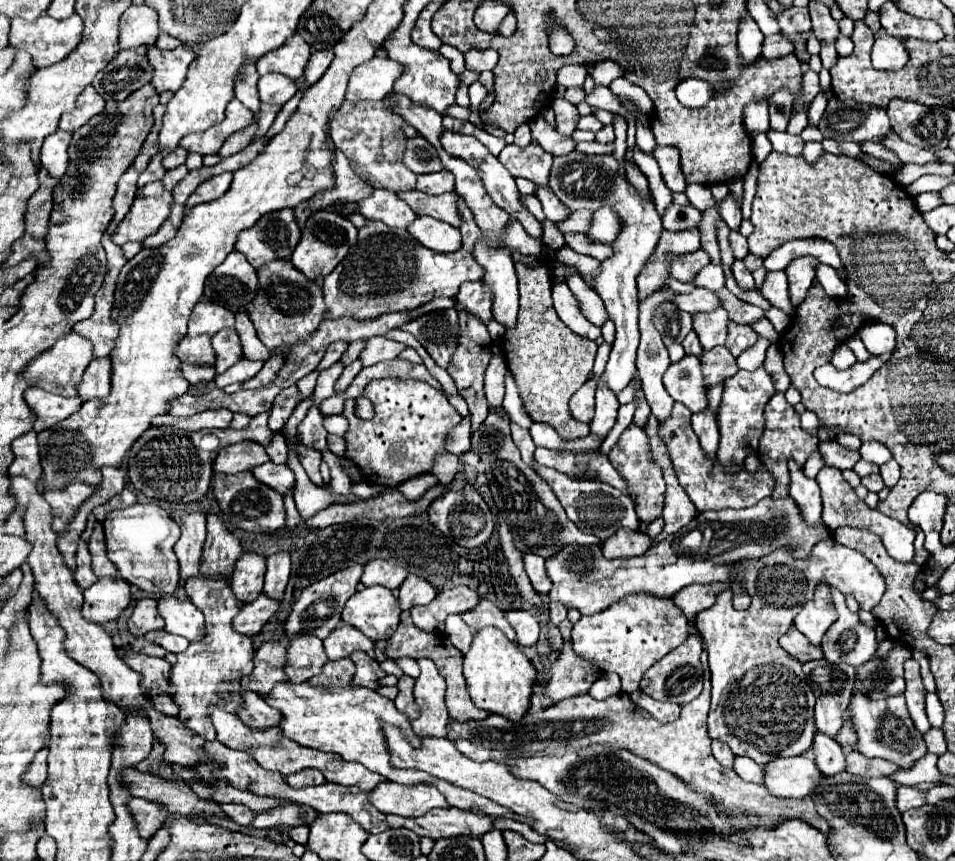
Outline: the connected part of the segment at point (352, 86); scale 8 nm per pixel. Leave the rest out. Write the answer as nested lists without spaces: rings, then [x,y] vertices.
[[[373,57],[361,63],[347,87],[347,101],[379,101],[393,93],[393,83],[405,73],[405,65],[389,59],[389,57]]]

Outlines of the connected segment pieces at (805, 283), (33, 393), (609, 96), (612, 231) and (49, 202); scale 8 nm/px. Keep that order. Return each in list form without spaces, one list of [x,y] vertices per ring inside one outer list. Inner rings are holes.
[[[799,257],[791,261],[785,269],[789,277],[789,297],[795,307],[805,299],[807,291],[815,281],[815,265],[817,265],[817,259],[813,257]]]
[[[29,387],[25,391],[25,401],[35,413],[35,431],[45,431],[59,421],[71,417],[81,409],[81,399],[79,397],[61,397],[55,393],[49,393],[39,387]]]
[[[595,85],[595,89],[591,93],[587,93],[585,101],[593,107],[599,107],[599,109],[605,109],[605,111],[617,111],[621,113],[627,123],[629,123],[629,131],[627,131],[627,143],[633,145],[635,141],[635,127],[633,127],[633,115],[619,103],[619,99],[611,93],[609,87],[603,87],[603,85]]]
[[[599,207],[597,211],[593,211],[587,237],[591,241],[611,245],[617,239],[617,235],[621,233],[621,227],[623,227],[621,217],[611,207]]]
[[[39,169],[39,189],[29,197],[25,211],[25,233],[33,235],[33,239],[43,239],[47,235],[49,213],[53,207],[53,189],[59,179],[49,177],[45,169]]]

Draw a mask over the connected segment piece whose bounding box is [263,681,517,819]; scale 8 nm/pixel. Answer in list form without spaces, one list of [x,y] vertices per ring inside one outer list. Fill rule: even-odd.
[[[281,681],[275,683],[271,695],[263,697],[271,707],[281,711],[281,731],[287,739],[293,739],[305,747],[313,747],[313,749],[321,749],[321,751],[329,751],[329,753],[339,753],[343,759],[347,761],[357,761],[361,765],[365,765],[369,771],[375,771],[379,775],[383,775],[389,781],[397,781],[397,783],[433,783],[437,785],[437,789],[447,797],[451,807],[463,809],[463,811],[471,811],[471,807],[479,807],[481,811],[489,813],[489,815],[505,815],[511,819],[517,819],[513,815],[513,811],[499,807],[497,803],[475,795],[473,791],[465,791],[453,783],[447,781],[439,781],[435,777],[429,777],[427,773],[419,773],[419,771],[403,771],[403,769],[395,769],[389,765],[389,753],[385,747],[385,739],[381,733],[381,721],[397,725],[403,729],[405,737],[419,747],[419,739],[413,735],[411,731],[411,723],[409,719],[399,713],[393,705],[393,701],[389,701],[387,697],[381,697],[377,691],[369,691],[367,687],[317,687],[309,681],[303,683],[291,683],[291,681]]]

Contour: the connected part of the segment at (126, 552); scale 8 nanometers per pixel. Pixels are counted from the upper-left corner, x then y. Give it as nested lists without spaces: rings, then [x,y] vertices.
[[[135,503],[125,509],[113,509],[103,521],[107,557],[115,563],[119,575],[147,593],[175,593],[179,589],[179,559],[173,551],[181,531],[169,513],[155,503]]]

